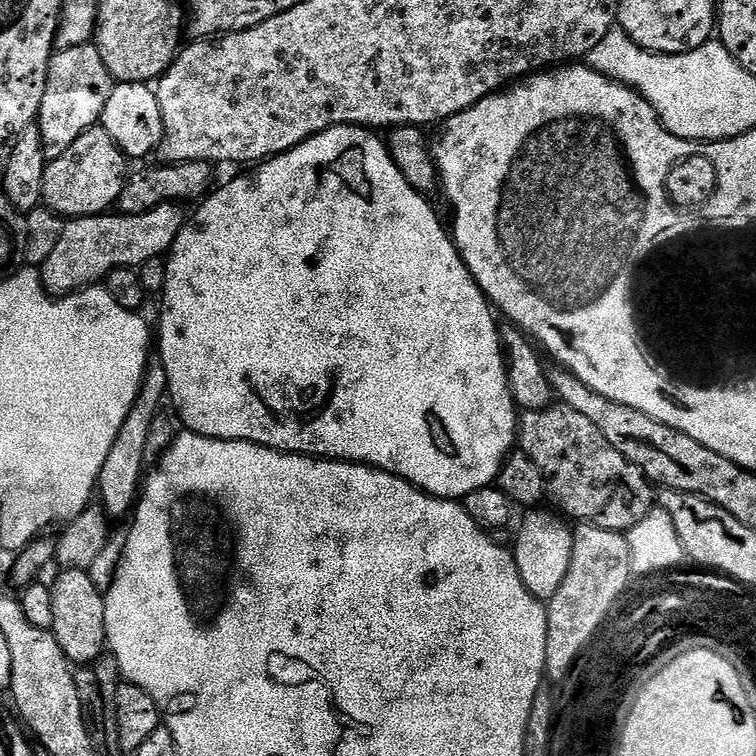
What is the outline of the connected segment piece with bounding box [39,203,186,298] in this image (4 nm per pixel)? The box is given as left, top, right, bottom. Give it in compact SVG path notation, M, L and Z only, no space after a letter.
M179 203L160 204L154 210L137 216L105 214L102 216L77 216L64 226L58 246L39 269L40 282L53 297L59 298L81 288L96 286L115 268L139 269L155 256L164 256L186 223L186 212Z

